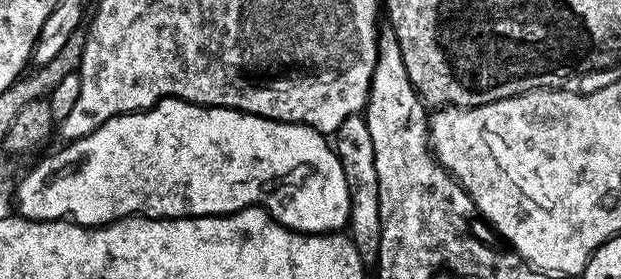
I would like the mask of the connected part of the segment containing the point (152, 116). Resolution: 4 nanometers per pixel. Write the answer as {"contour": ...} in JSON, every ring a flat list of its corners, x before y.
{"contour":[[162,99,146,111,133,111,127,115,117,115,100,129,88,133,88,137,67,142,66,147,51,153,42,159,18,183,17,214,23,219,60,219,71,223,79,223,81,227,105,227,107,223,115,223,117,219,146,216,156,219,193,219,195,215,230,215,245,207,262,207,280,225,289,231,297,231,304,235,325,235,338,233,350,221,350,194,348,181,344,181,344,169,334,152,331,140,303,123,281,123,275,119,265,119,259,115,250,115,247,111,235,111,233,107,204,107,201,103,189,103,183,99]]}

